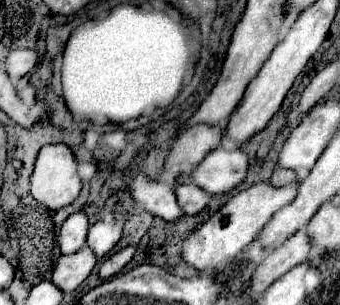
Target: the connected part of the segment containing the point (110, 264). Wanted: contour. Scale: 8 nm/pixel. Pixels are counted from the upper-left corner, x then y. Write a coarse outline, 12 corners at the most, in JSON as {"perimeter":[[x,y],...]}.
{"perimeter":[[135,246],[111,254],[99,268],[101,280],[109,280],[133,258]]}

